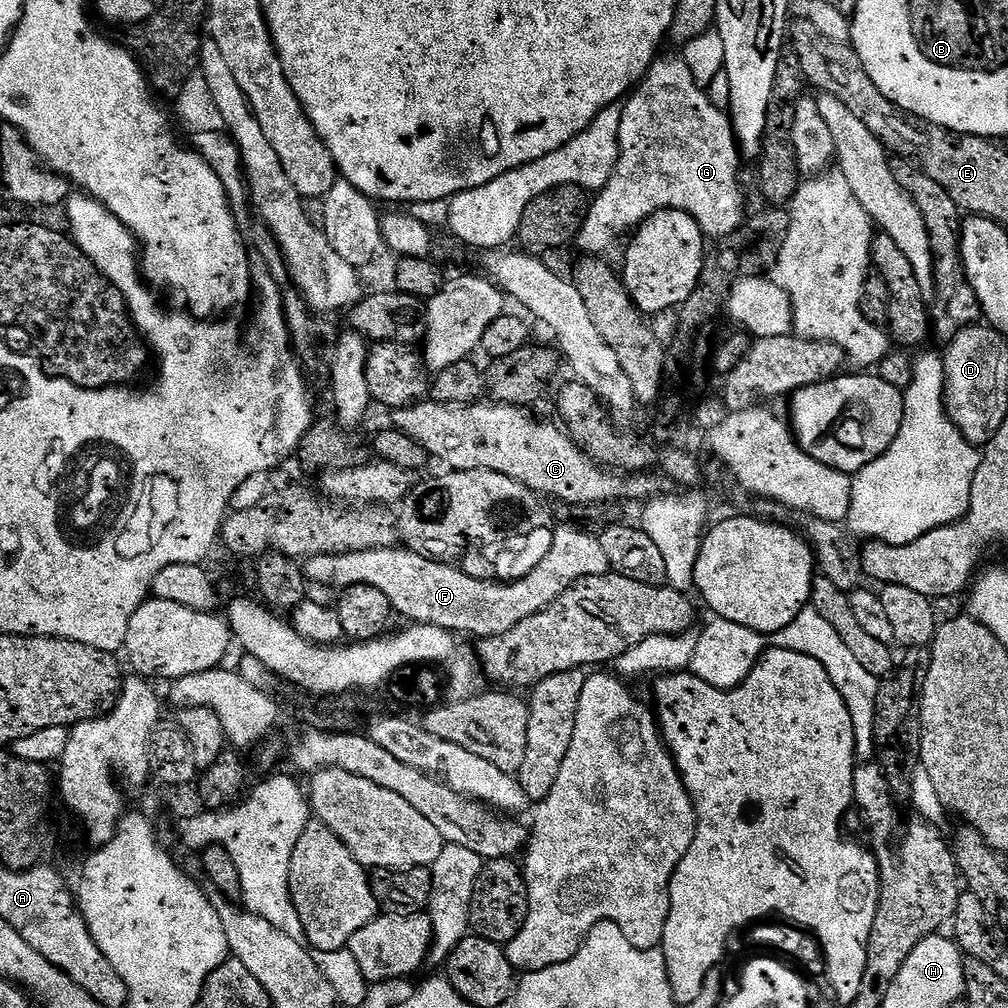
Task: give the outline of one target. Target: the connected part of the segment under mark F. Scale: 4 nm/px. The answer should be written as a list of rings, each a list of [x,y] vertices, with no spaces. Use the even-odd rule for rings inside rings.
[[[576,526],[571,527],[557,527],[551,533],[552,545],[549,546],[548,553],[521,580],[516,580],[513,584],[491,584],[488,580],[475,580],[472,577],[475,575],[463,567],[453,566],[448,562],[429,560],[427,556],[409,552],[400,546],[371,548],[361,552],[343,552],[337,556],[334,554],[310,556],[303,561],[302,569],[309,585],[321,584],[324,588],[336,588],[335,590],[343,590],[359,584],[374,586],[374,590],[378,590],[388,599],[393,613],[400,615],[401,612],[412,624],[429,624],[444,628],[453,634],[469,632],[470,635],[476,636],[475,638],[487,638],[502,634],[518,626],[522,618],[530,618],[530,614],[538,614],[542,609],[548,608],[550,602],[557,600],[574,582],[587,576],[608,575],[610,571],[608,559],[602,551],[599,539],[587,530],[581,530]]]

